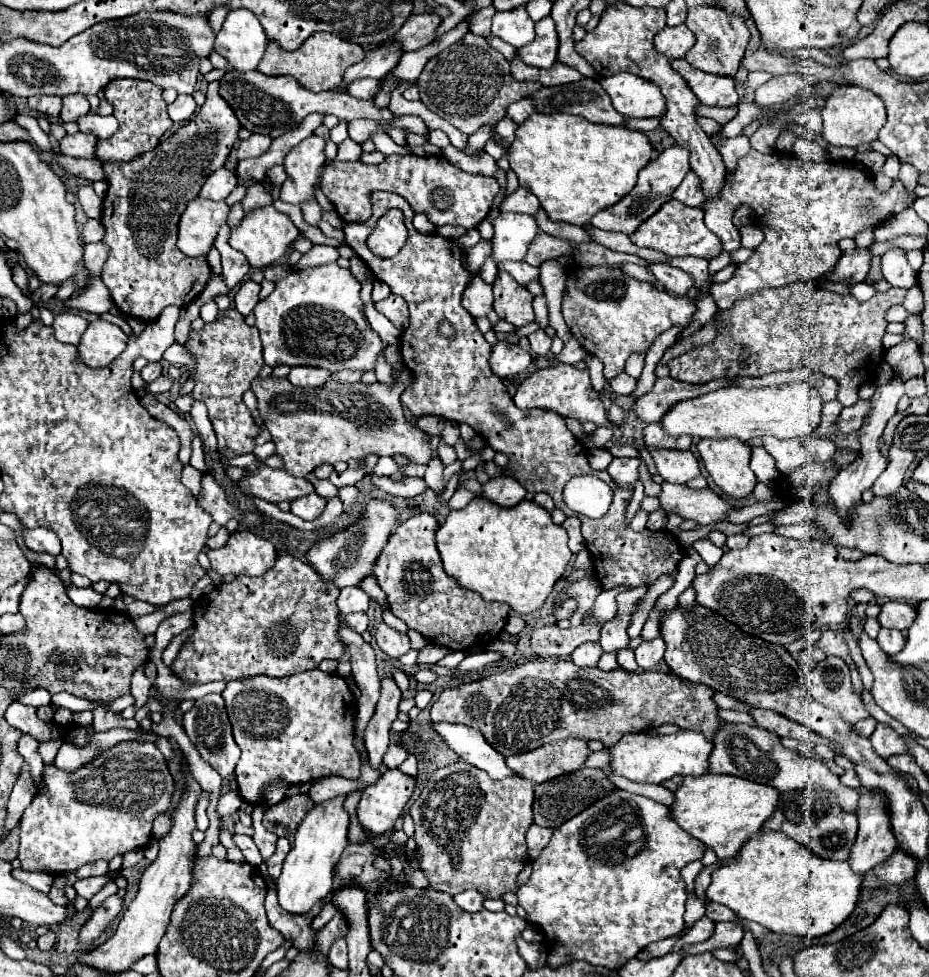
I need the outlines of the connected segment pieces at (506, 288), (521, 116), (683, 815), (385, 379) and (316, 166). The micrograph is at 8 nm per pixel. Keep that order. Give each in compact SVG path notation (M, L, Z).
M498 271L492 287L494 287L494 311L500 315L500 319L516 327L534 321L532 293L526 287L522 287L510 273Z
M526 99L526 101L518 101L518 103L512 103L508 107L508 115L516 121L516 123L522 123L528 115L536 113L536 103L534 99Z
M704 773L700 777L686 777L674 795L676 803L670 807L674 821L692 837L712 847L722 861L734 857L742 843L762 829L766 819L774 815L780 799L780 791L770 785L746 781L734 775L712 773Z
M382 355L378 357L378 369L376 369L376 377L378 377L378 381L382 381L382 383L386 383L386 385L394 385L392 375L390 375L390 367L388 367L388 363L384 361L384 357L382 357Z
M322 137L304 139L290 155L284 159L284 169L288 179L282 183L282 201L302 207L316 199L316 189L320 187L320 167L326 163L324 155L326 141Z

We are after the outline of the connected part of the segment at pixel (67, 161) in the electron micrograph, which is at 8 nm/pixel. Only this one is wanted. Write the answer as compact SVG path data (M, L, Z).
M40 153L44 161L52 163L52 161L58 161L68 173L72 175L78 175L78 177L84 177L84 179L90 179L90 181L104 181L106 175L102 171L102 165L98 159L94 161L86 161L86 159L70 159L70 157L64 157L64 155L56 155L56 153Z

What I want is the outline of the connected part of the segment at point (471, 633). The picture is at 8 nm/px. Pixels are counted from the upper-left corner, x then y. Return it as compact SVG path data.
M428 513L414 515L402 523L390 535L388 545L382 549L382 555L376 561L374 575L378 585L386 593L394 615L408 627L422 633L430 643L454 651L486 645L502 633L510 607L506 607L506 603L484 601L482 595L460 587L454 577L444 571L434 539L436 529L438 521Z

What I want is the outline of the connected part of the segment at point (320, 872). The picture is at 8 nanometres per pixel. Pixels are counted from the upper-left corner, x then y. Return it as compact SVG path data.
M344 795L314 805L300 823L294 845L284 859L284 869L276 879L278 903L292 915L308 913L316 903L326 899L334 889L334 869L348 845L348 813L342 807Z

